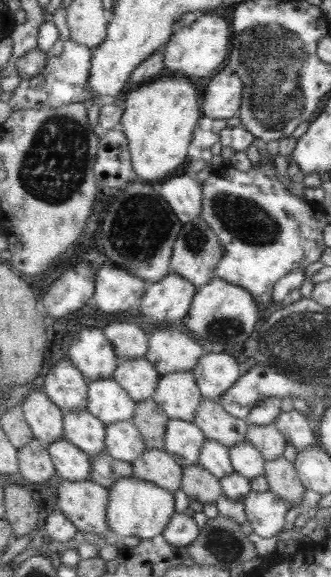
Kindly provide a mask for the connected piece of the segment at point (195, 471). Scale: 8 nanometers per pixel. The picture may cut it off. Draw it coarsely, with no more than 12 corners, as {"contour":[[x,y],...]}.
{"contour":[[198,465],[181,467],[180,490],[189,500],[215,504],[219,480]]}

